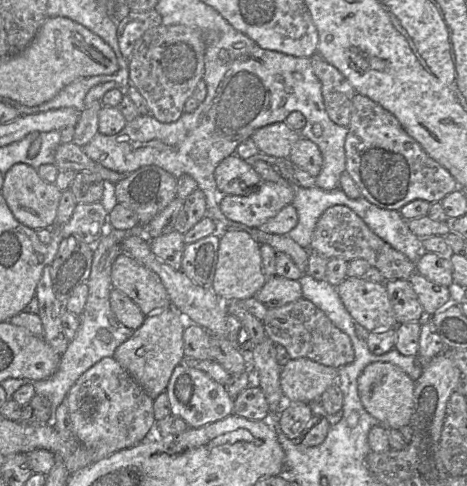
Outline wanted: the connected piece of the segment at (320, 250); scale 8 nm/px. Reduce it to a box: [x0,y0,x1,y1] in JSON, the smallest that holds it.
[310,205,417,281]

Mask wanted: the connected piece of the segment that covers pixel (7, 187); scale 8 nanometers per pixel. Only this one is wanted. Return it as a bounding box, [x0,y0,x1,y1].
[1,163,62,230]

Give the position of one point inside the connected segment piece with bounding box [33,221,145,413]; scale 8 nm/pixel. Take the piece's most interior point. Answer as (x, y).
(100, 333)

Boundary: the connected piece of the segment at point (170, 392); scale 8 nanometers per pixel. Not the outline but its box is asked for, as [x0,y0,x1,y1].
[165,360,234,428]

